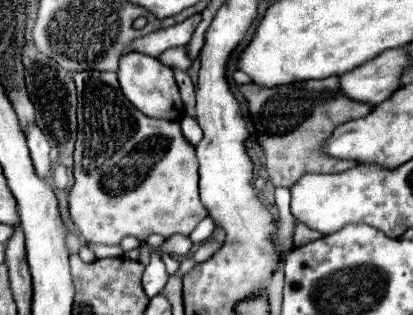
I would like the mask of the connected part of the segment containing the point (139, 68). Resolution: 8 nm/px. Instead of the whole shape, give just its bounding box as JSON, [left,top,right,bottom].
[118,52,184,120]

